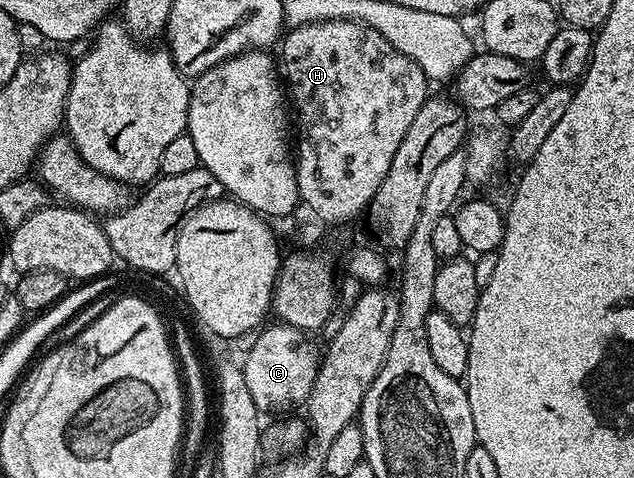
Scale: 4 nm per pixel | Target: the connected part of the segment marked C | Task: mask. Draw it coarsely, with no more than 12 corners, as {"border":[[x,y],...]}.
{"border":[[264,326],[242,362],[262,414],[300,408],[317,378],[304,332]]}

